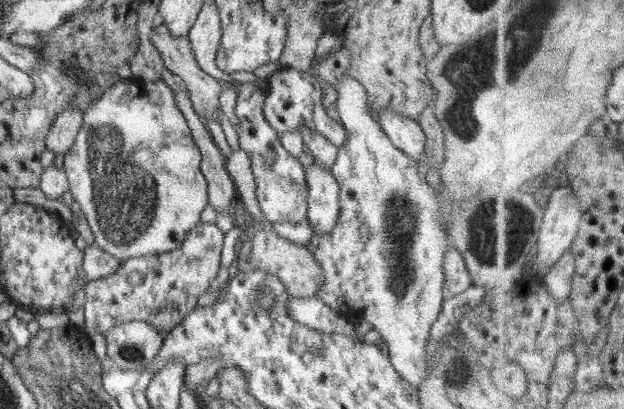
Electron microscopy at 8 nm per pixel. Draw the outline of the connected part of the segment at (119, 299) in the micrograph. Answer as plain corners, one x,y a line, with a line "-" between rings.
200,221
188,233
179,248
159,255
128,259
122,262
118,273
112,273
98,281
90,281
85,291
84,316
86,316
86,321
81,328
85,333
96,331
105,336
115,325
132,321
146,322
153,325
160,333
180,324
195,309
198,296
202,296
210,287
210,283
216,279
221,269
224,237
225,234
216,224

